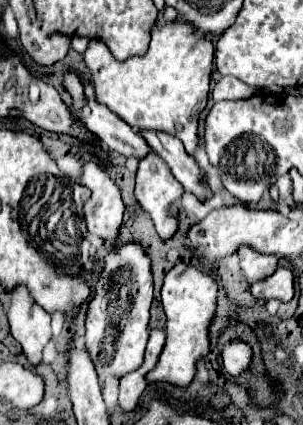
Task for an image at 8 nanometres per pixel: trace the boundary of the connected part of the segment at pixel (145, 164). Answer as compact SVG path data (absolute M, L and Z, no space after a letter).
M149 153L139 161L135 197L139 205L151 215L161 239L171 239L177 233L179 221L171 219L169 207L183 195L183 185L171 175L165 161Z

